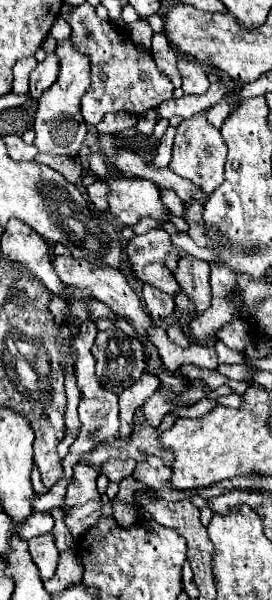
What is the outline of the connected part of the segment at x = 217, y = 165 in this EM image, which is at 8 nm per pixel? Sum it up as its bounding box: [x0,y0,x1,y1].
[169,110,227,194]

